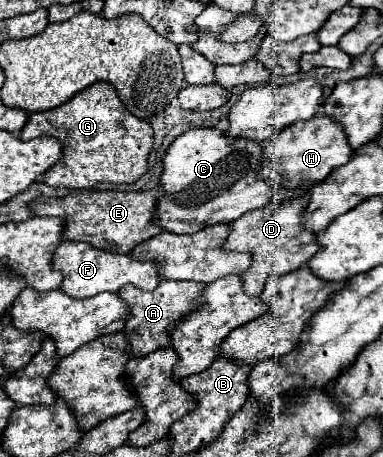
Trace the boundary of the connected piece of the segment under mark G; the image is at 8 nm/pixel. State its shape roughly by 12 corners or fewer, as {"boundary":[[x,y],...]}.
{"boundary":[[111,83],[31,113],[21,139],[63,143],[53,187],[145,175],[153,127]]}

